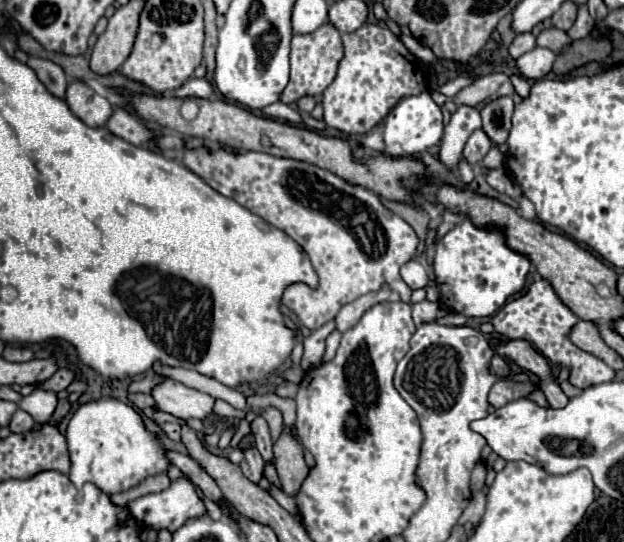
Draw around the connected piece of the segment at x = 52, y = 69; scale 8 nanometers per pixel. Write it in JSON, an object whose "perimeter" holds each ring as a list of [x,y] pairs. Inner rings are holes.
{"perimeter":[[[30,56],[26,64],[36,72],[36,76],[40,78],[40,82],[46,86],[46,90],[50,94],[54,94],[60,100],[64,98],[64,94],[66,94],[66,76],[64,76],[64,72],[58,64],[50,62],[50,60],[36,58],[36,56]]]}

